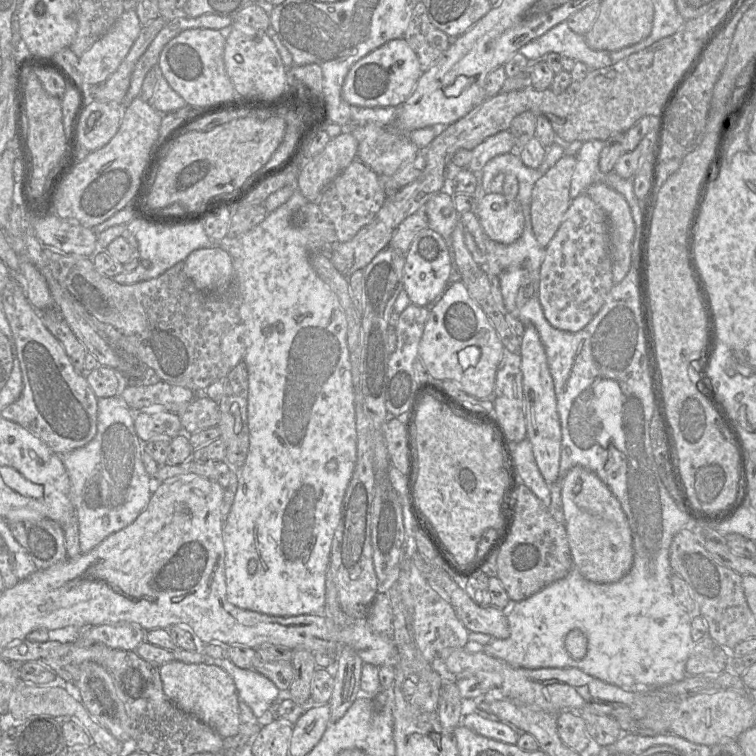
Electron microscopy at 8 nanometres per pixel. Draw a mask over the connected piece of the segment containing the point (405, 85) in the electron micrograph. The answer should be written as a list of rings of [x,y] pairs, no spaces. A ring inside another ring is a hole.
[[[403,38],[391,40],[358,60],[342,86],[342,98],[364,107],[400,106],[414,91],[422,69],[417,54]]]

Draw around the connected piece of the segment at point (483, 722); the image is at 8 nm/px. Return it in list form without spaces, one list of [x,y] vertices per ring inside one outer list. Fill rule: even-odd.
[[[473,708],[464,712],[460,725],[484,737],[507,744],[516,744],[520,734],[508,724],[487,718],[486,715],[481,715],[479,712],[474,712]]]

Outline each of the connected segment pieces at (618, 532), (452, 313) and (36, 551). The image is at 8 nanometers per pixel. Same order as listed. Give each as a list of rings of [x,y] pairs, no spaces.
[[[575,466],[566,474],[561,489],[565,528],[574,568],[594,583],[614,583],[631,569],[634,559],[632,533],[627,517],[618,499],[605,483],[593,472]]]
[[[461,280],[445,289],[429,309],[430,315],[418,348],[418,356],[429,375],[436,380],[452,380],[466,394],[494,403],[496,374],[505,348],[483,309],[470,296]]]
[[[48,518],[8,522],[9,528],[18,543],[27,551],[37,569],[45,570],[69,559],[65,546],[62,526]]]

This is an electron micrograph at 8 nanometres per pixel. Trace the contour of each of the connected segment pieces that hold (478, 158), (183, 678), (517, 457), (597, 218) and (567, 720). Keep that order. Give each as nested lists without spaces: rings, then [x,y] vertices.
[[[502,130],[481,142],[472,150],[472,159],[467,169],[480,172],[485,164],[497,155],[516,151],[514,136],[509,130]]]
[[[173,660],[159,667],[165,695],[178,708],[198,718],[223,739],[240,731],[239,697],[232,677],[220,667]]]
[[[529,439],[512,443],[512,449],[520,483],[526,485],[548,508],[551,503],[549,484],[539,471]]]
[[[581,193],[572,199],[562,223],[545,248],[539,284],[539,301],[544,316],[552,327],[576,333],[586,327],[600,311],[613,285],[607,215],[587,193]]]
[[[570,710],[561,711],[557,715],[557,727],[560,739],[574,751],[581,753],[590,747],[591,737],[578,713]]]

